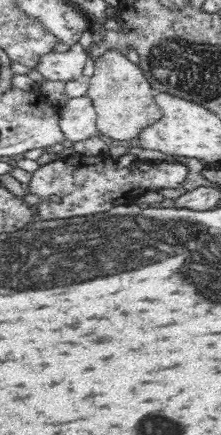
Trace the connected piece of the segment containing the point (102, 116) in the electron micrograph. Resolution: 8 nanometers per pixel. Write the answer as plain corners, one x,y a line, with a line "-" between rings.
107,49
103,51
93,61
94,72
89,78
85,78
87,83
86,96
92,102
95,112
97,113
97,129
102,131
106,137
111,137
115,143
122,139
137,138
140,129
149,126
154,120
161,116
161,109
154,99
154,89
147,80
139,64
133,63
128,59
126,53
116,49

